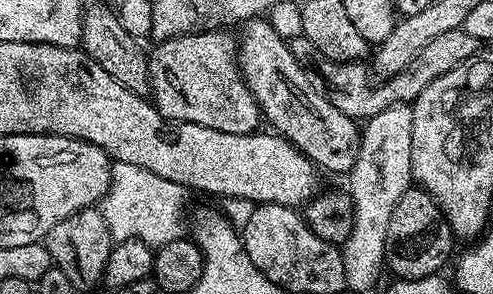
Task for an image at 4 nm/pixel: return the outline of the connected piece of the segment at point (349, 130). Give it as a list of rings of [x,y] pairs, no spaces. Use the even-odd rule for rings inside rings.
[[[268,17],[249,18],[240,23],[239,30],[237,64],[251,96],[255,96],[257,107],[261,109],[262,119],[270,122],[273,125],[270,127],[281,137],[299,147],[314,166],[333,174],[348,175],[359,156],[358,123],[329,102],[328,94],[319,88],[310,71],[291,56],[287,39],[275,32]]]

